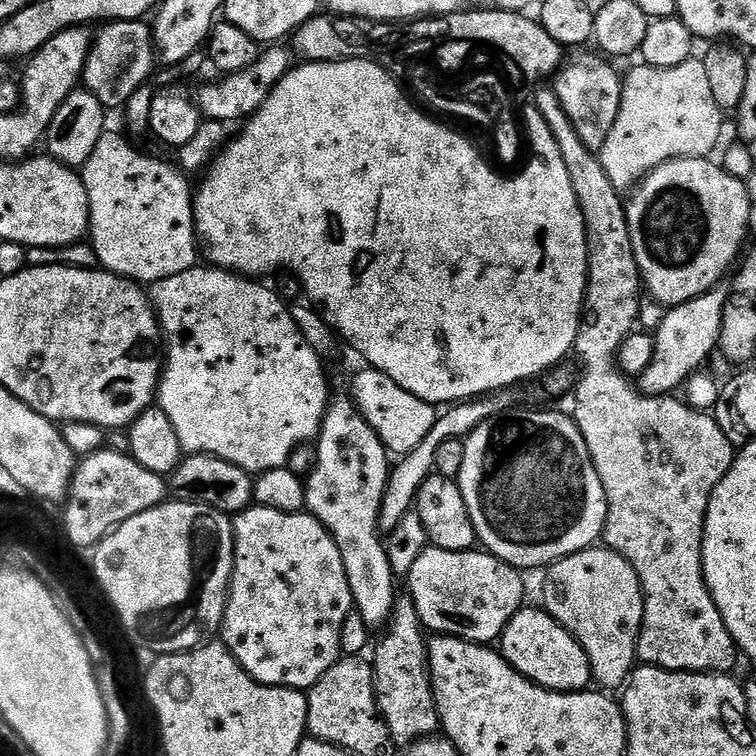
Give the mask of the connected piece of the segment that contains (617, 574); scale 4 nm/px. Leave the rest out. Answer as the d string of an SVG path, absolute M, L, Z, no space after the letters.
M593 546L547 565L547 572L548 577L544 580L543 611L550 613L580 643L582 650L588 655L592 679L601 689L623 689L629 674L638 664L636 640L644 621L644 591L634 566L630 566L626 558L607 546Z

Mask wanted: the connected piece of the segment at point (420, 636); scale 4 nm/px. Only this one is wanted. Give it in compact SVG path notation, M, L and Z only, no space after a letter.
M404 594L395 601L384 630L384 637L376 644L376 653L370 656L376 710L393 741L407 746L421 738L431 737L435 733L432 731L440 728L440 717L432 701L432 678L428 675L430 653L424 645L426 632L411 596Z

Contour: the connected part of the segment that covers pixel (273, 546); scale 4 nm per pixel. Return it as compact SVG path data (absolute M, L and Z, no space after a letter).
M248 506L235 517L232 525L232 575L219 631L224 632L222 642L232 651L232 657L259 684L301 690L313 688L318 678L341 659L342 622L353 608L350 584L338 546L315 516L304 510L279 512L273 508Z

